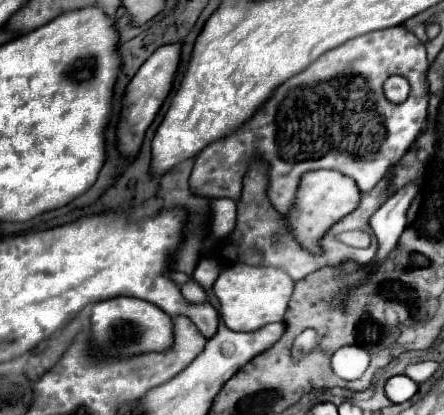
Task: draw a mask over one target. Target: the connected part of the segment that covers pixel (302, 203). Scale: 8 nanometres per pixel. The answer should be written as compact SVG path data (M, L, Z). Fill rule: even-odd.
M312 170L302 176L296 190L294 206L282 218L304 250L308 250L310 254L320 254L322 236L332 228L332 224L340 222L348 212L354 212L356 206L360 206L360 196L362 192L360 188L356 188L356 182L352 178L334 170Z

